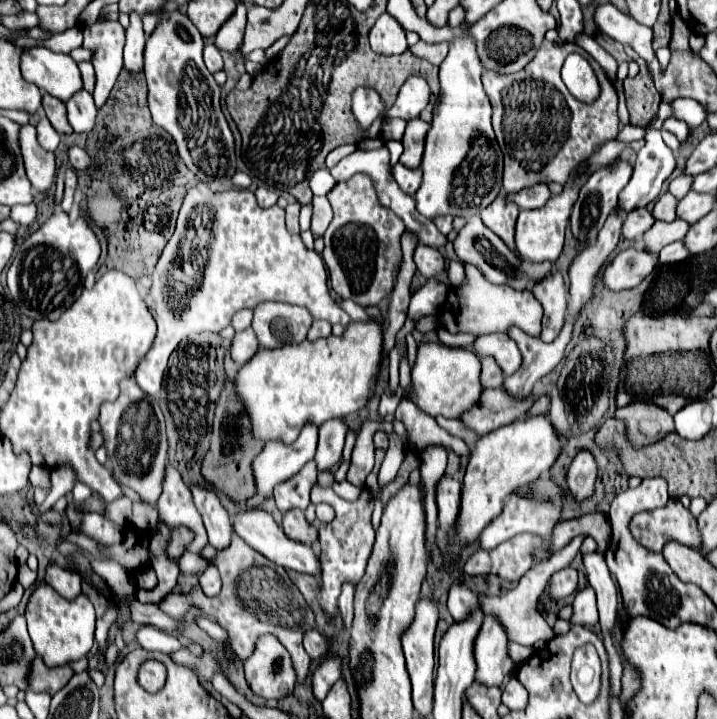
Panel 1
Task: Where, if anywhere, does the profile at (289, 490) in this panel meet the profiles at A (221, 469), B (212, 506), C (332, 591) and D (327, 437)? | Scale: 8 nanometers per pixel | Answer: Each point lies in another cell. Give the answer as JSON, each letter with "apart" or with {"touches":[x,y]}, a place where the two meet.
{"A":"apart","B":"apart","C":{"touches":[310,491]},"D":{"touches":[315,465]}}

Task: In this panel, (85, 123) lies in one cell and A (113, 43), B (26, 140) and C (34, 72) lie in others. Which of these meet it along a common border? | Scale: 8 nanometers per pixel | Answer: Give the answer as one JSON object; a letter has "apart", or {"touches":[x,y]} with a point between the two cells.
{"A":{"touches":[94,101]},"B":"apart","C":{"touches":[74,94]}}

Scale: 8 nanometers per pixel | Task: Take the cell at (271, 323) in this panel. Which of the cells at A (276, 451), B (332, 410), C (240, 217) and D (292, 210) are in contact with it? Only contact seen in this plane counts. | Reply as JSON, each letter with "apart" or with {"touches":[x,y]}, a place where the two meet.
{"A":"apart","B":{"touches":[282,345]},"C":{"touches":[287,302]},"D":"apart"}

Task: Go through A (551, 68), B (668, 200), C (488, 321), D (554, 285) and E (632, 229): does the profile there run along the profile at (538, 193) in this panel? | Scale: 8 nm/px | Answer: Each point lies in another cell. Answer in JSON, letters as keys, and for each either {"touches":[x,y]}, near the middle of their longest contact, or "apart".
{"A":{"touches":[524,188]},"B":"apart","C":"apart","D":"apart","E":"apart"}

